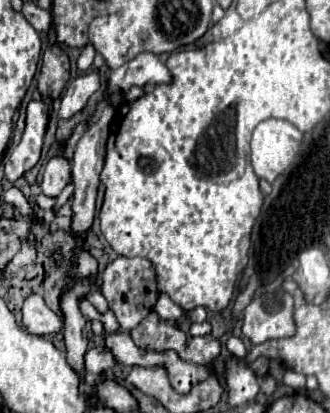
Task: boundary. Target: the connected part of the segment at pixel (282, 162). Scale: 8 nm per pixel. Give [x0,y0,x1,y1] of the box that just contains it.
[252,120,302,182]

